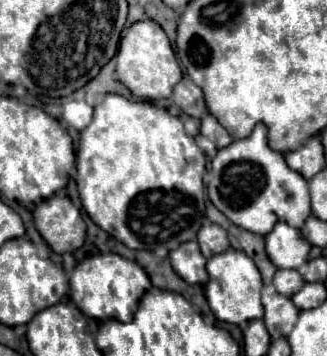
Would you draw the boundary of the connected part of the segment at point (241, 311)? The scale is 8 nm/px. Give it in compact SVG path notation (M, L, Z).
M226 250L224 254L216 254L206 264L208 270L208 284L206 284L206 300L210 304L210 310L214 316L222 322L230 324L242 324L248 320L258 320L264 314L264 306L260 302L260 290L262 290L262 278L252 262L242 250Z

